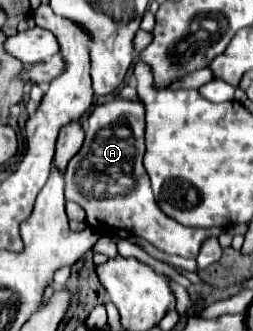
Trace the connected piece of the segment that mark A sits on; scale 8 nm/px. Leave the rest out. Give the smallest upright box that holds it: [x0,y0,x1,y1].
[65,98,207,258]

